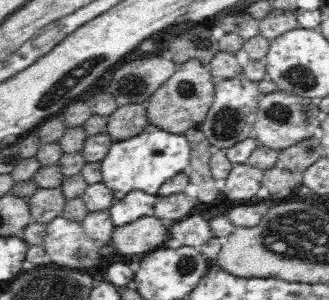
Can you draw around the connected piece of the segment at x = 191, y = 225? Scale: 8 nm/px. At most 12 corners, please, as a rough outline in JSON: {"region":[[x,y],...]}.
{"region":[[200,215],[168,224],[160,249],[198,248],[212,239]]}

